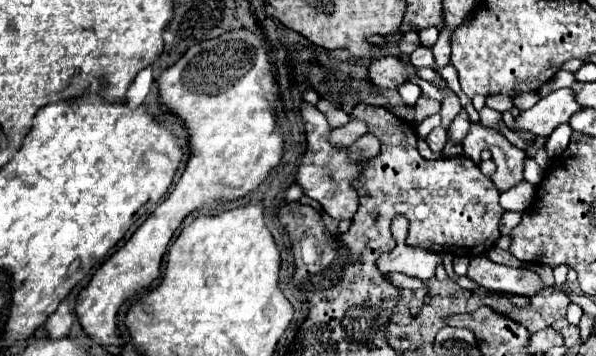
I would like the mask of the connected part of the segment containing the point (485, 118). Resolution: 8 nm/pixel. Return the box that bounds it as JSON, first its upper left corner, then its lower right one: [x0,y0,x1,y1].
[481,106,507,132]

